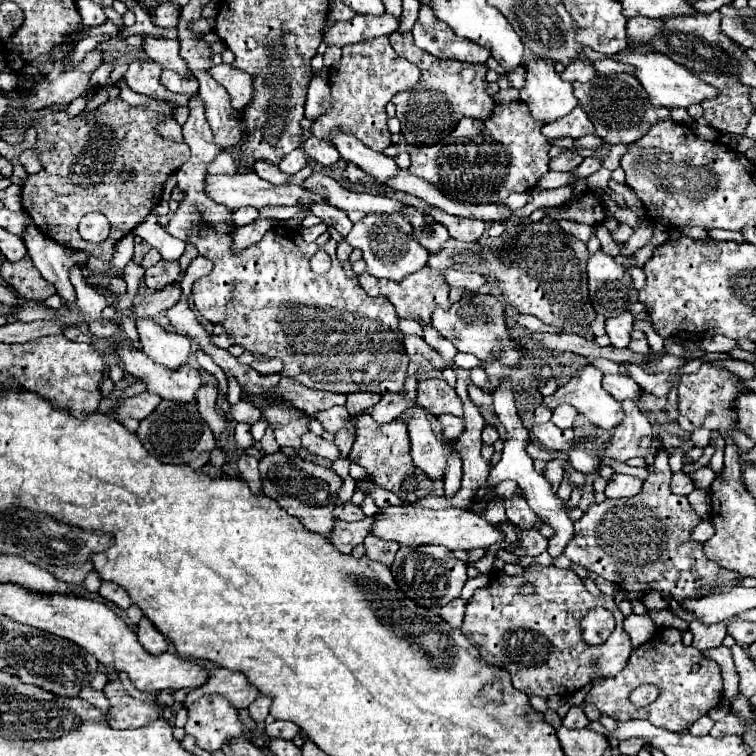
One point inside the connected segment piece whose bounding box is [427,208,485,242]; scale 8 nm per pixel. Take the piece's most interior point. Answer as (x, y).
(465, 229)

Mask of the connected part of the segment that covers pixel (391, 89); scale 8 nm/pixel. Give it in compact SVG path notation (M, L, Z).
M381 36L343 46L341 60L333 64L327 74L331 86L331 108L323 116L313 120L313 136L331 144L331 140L327 140L327 132L331 132L331 128L339 128L341 132L353 134L375 152L383 152L387 146L391 146L385 106L397 92L413 88L419 82L419 68L397 56L387 36Z

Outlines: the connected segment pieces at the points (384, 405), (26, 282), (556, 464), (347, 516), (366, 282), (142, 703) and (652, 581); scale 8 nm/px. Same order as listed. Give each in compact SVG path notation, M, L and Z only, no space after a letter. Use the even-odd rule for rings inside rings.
M413 376L413 378L407 378L405 380L405 388L403 392L397 392L397 394L385 394L381 398L381 402L371 408L371 416L375 422L393 422L395 418L403 416L403 412L415 404L415 398L417 398L417 386L419 386L419 380Z
M28 255L16 262L3 262L1 276L19 296L23 296L27 300L43 302L45 298L53 296L53 292L55 292L55 286L51 282L47 282L37 272L37 268L32 267Z
M563 452L563 456L547 462L545 470L543 470L543 476L549 480L549 484L553 486L553 490L559 488L561 480L563 480L563 474L565 474L565 466L567 466L567 454Z
M337 500L337 502L335 502L333 514L335 514L335 518L345 520L345 522L355 522L355 520L363 520L363 518L365 518L365 514L361 512L361 508L359 508L359 506L355 506L353 502L343 504L341 500Z
M429 266L421 268L419 272L415 272L411 276L405 276L401 282L379 280L379 278L371 276L369 272L363 272L359 276L359 284L369 296L387 298L397 308L399 318L411 318L411 320L417 320L423 326L431 326L431 314L433 314L435 308L447 310L451 306L451 302L449 302L449 284L445 282L443 272L435 270L435 268L429 268Z
M119 680L107 682L103 694L111 706L111 712L105 714L111 728L141 728L147 726L151 720L159 718L159 706L155 700L131 698Z
M659 450L655 456L655 462L647 468L649 476L643 480L641 492L633 498L619 498L619 500L605 500L601 504L593 502L589 510L583 514L581 520L575 522L575 534L563 554L573 562L589 572L595 572L597 576L617 584L621 590L645 594L651 590L667 592L673 600L679 604L683 600L703 598L715 592L727 592L741 582L741 574L731 572L727 568L719 568L719 564L707 560L703 556L703 546L691 538L691 530L699 524L699 516L691 508L685 496L673 494L669 488L671 480L671 468L669 468L669 454L665 450Z

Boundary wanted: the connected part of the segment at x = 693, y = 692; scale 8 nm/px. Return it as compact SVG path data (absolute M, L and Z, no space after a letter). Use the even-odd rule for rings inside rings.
M661 628L649 642L631 652L627 666L619 674L609 678L595 678L589 692L585 694L585 700L591 702L601 714L607 714L617 722L643 718L659 728L681 732L723 702L723 678L717 662L705 658L693 646L683 646L681 632L677 628ZM641 684L659 686L659 698L651 704L653 712L649 712L649 706L635 708L629 702L629 692Z

